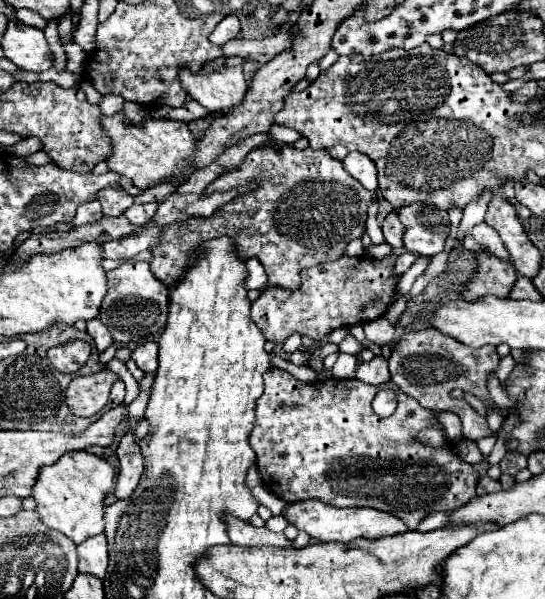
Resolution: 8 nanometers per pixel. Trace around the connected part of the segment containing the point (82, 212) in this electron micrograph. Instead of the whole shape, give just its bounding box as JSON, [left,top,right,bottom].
[71,199,103,227]

